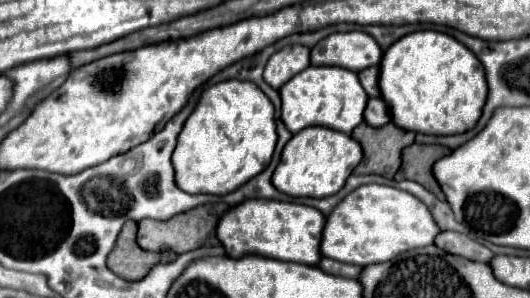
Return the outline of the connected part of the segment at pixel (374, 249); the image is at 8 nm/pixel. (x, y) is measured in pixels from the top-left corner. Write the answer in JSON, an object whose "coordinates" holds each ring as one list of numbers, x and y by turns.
{"coordinates":[[364,184,352,190,326,216,320,254,338,262,368,266,390,260,390,256,396,256,398,252,434,244,434,236,438,232,440,228,434,224,430,210,416,196,410,196,394,186]]}

